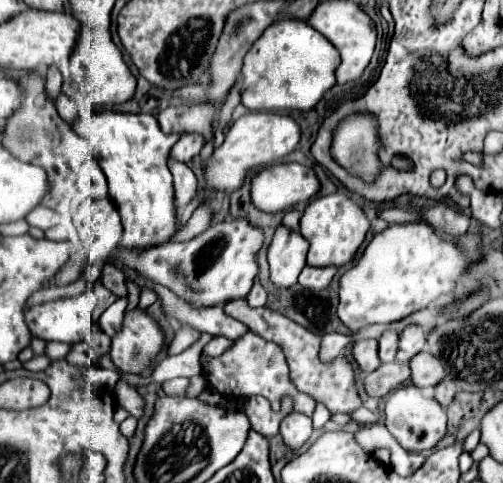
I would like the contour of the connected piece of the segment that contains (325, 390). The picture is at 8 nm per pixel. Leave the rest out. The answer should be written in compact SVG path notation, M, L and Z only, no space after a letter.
M242 299L226 303L224 311L230 317L242 321L252 333L256 333L258 337L262 337L266 341L276 343L284 351L288 367L290 367L290 381L294 383L294 387L300 393L310 395L316 403L322 403L330 413L352 413L362 405L360 395L358 395L356 385L354 385L354 365L352 365L352 361L346 355L338 355L330 363L320 361L320 343L322 343L320 335L314 335L312 331L306 331L304 327L298 327L298 323L286 319L284 315L280 315L280 313L268 309L268 307L252 309Z

